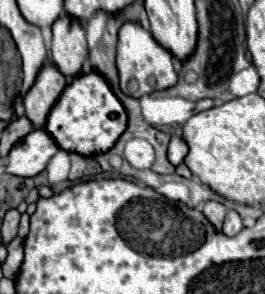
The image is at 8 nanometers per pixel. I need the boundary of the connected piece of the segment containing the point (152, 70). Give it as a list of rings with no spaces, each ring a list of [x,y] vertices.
[[[124,22],[118,32],[118,56],[116,66],[120,72],[120,88],[122,92],[128,92],[128,96],[144,96],[152,94],[156,90],[166,90],[172,84],[176,84],[176,70],[172,64],[172,54],[162,48],[152,32],[142,28],[138,22]]]

